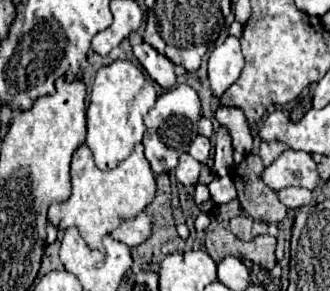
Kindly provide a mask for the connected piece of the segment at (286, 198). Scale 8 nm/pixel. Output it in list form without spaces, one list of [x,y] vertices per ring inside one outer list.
[[[296,186],[282,188],[280,192],[276,192],[276,196],[284,206],[294,208],[294,210],[310,204],[310,200],[312,200],[312,192],[308,188],[296,188]]]

